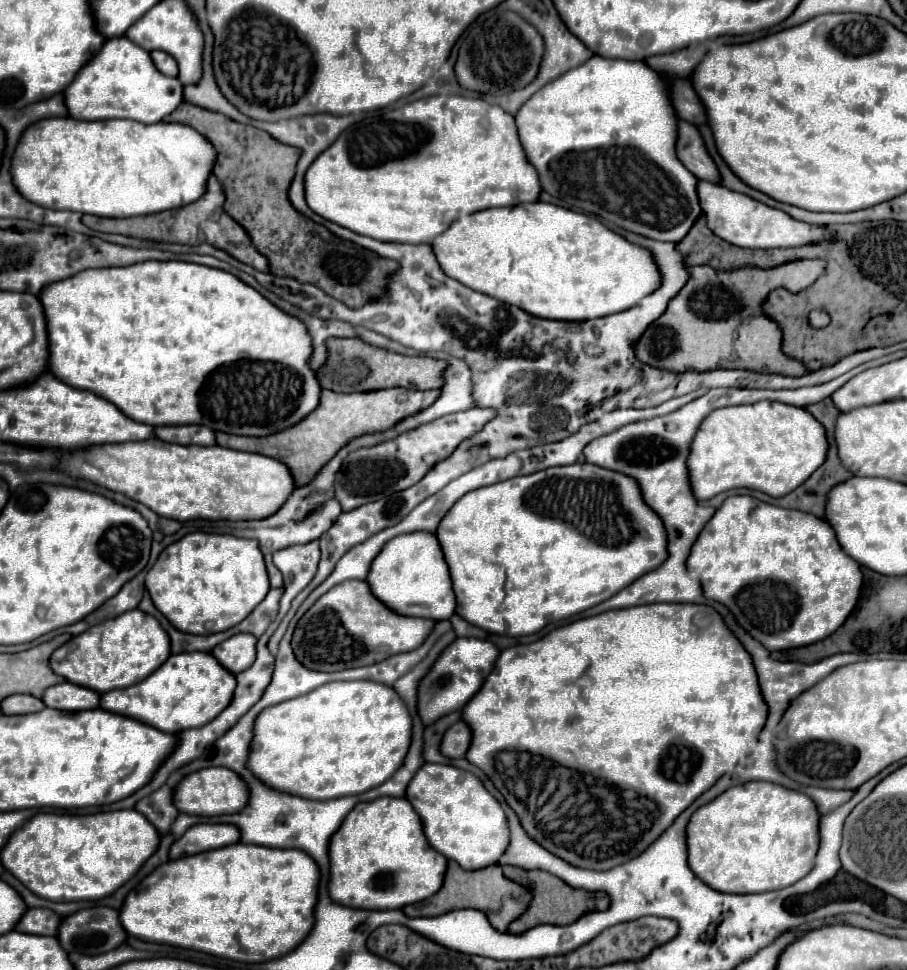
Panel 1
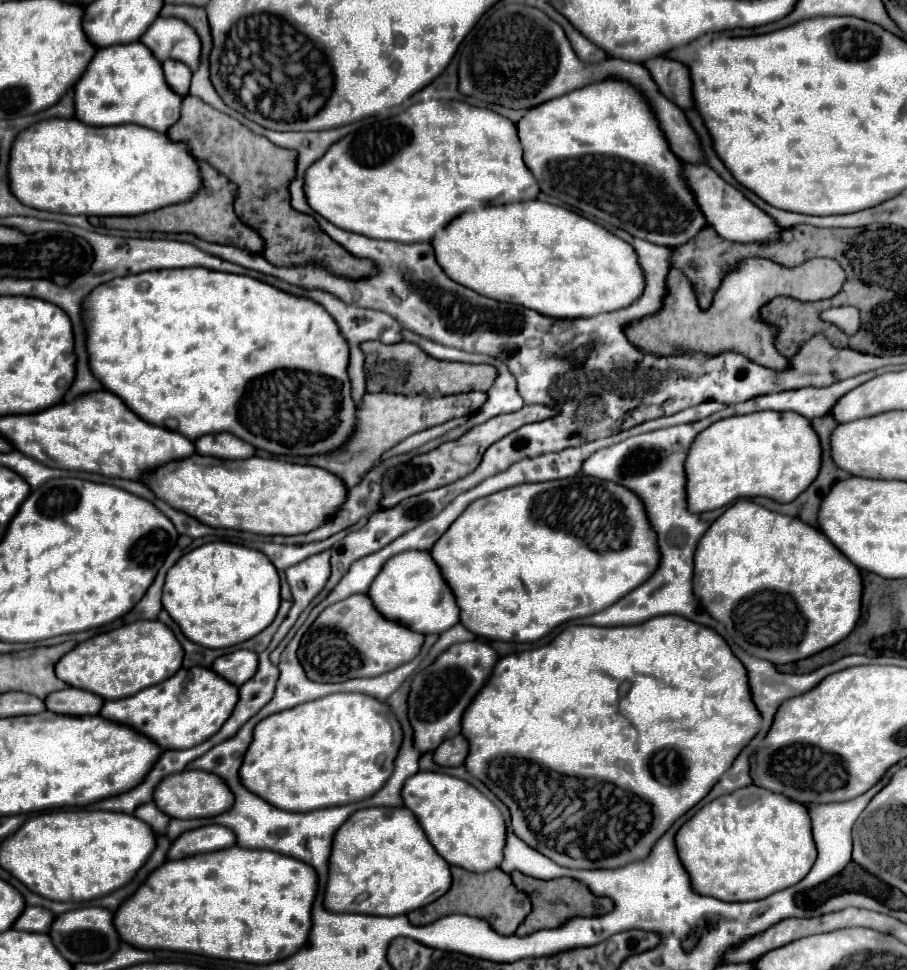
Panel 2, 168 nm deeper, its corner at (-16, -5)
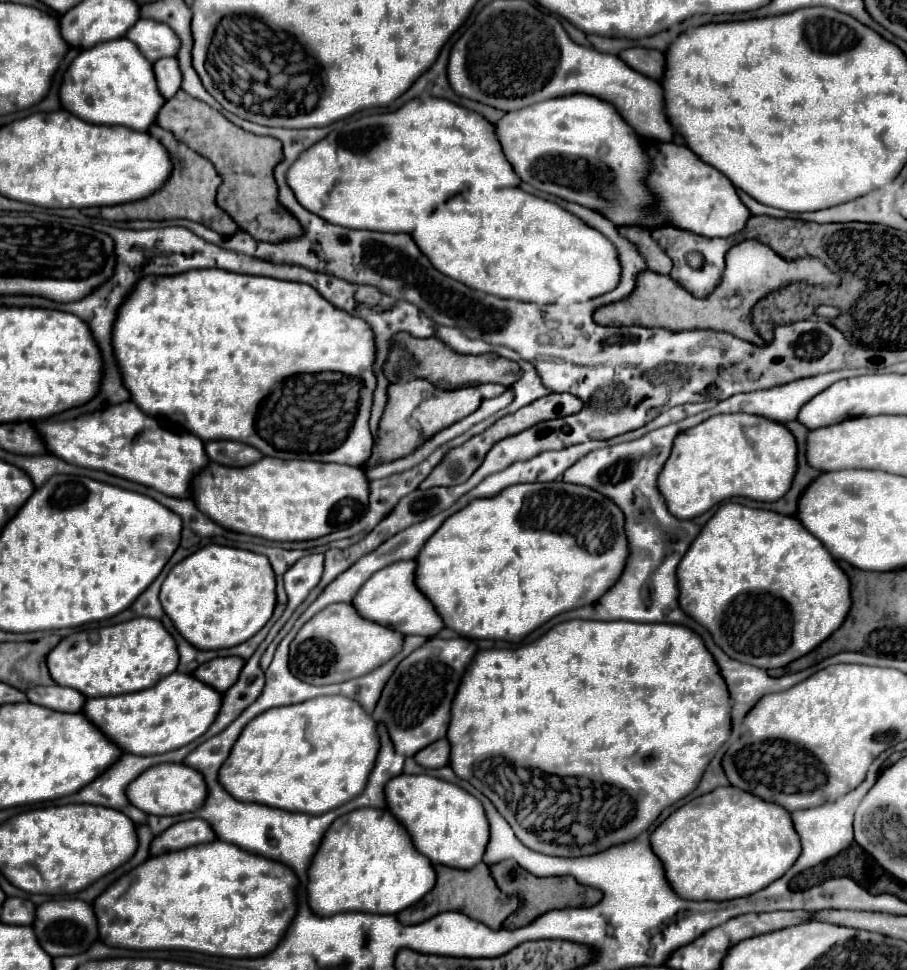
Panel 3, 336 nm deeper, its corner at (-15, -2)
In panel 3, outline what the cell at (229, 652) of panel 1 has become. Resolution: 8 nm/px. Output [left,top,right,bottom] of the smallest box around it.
[193,656,243,692]

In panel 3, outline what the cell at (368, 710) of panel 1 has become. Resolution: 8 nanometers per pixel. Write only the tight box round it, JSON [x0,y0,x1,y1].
[219,696,379,814]

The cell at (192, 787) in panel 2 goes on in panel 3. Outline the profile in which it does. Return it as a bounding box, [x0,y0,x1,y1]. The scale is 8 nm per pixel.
[127,764,207,816]

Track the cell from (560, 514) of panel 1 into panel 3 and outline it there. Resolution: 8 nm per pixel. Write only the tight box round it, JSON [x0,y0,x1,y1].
[415,482,627,642]

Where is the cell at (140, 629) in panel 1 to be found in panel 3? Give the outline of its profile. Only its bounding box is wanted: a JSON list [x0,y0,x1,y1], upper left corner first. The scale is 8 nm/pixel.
[47,618,179,698]

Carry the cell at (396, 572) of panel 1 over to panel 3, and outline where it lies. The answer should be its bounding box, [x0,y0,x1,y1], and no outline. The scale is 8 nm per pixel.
[353,560,443,638]

